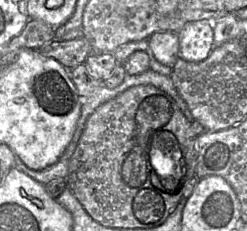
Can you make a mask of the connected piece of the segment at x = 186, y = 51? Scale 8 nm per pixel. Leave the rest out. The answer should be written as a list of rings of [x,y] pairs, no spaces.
[[[212,21],[188,22],[178,36],[179,57],[189,62],[205,60],[215,47]]]

